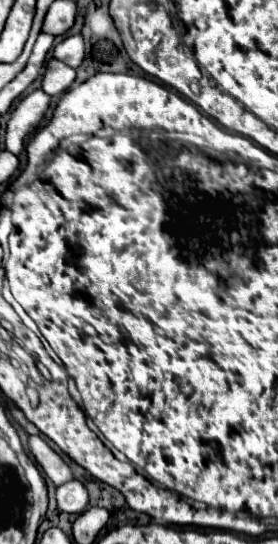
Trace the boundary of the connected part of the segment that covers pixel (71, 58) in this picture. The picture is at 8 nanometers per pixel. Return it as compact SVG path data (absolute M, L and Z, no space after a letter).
M82 35L66 37L60 45L56 45L56 49L54 49L52 55L58 61L66 63L68 67L72 67L72 69L80 67L82 59L84 59L84 41L82 41Z

